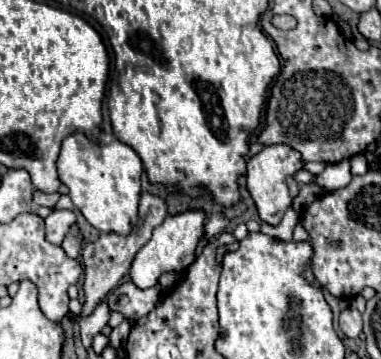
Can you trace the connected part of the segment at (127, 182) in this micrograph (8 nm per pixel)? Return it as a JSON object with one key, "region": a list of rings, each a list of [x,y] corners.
{"region":[[[73,131],[63,139],[63,149],[57,161],[57,171],[59,179],[63,185],[69,189],[69,197],[73,205],[83,213],[83,217],[101,233],[121,233],[127,235],[135,221],[137,221],[137,205],[139,205],[139,195],[141,195],[141,173],[143,173],[143,163],[139,155],[125,143],[121,141],[111,141],[111,143],[99,143],[91,137],[87,137],[83,131]]]}

